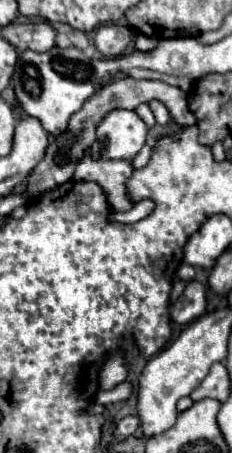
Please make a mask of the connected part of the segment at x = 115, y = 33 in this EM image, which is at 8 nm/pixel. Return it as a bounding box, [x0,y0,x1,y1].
[94,24,136,58]

